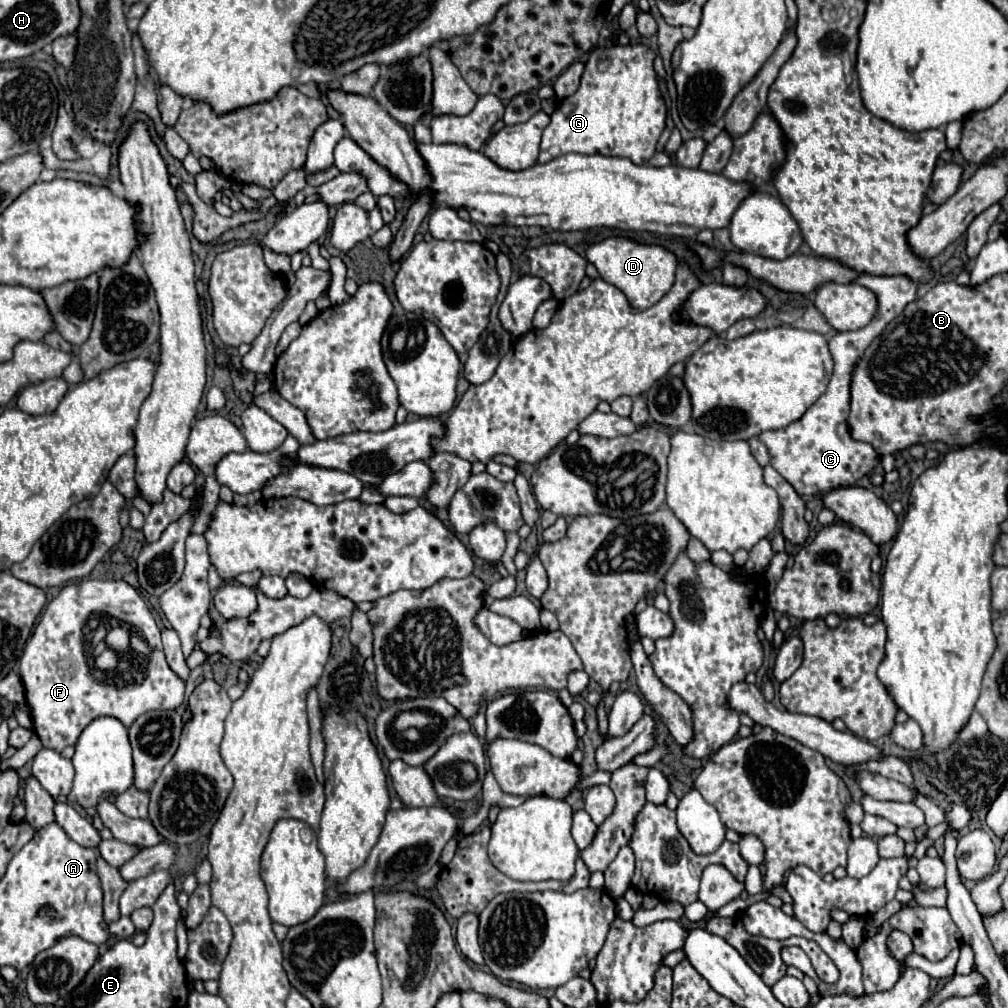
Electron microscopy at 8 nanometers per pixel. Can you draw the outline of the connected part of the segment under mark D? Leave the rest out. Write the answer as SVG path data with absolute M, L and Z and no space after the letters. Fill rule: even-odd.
M607 238L603 242L591 244L587 248L587 260L595 264L595 268L599 270L599 276L605 282L613 284L627 296L629 308L633 312L641 312L657 304L673 286L675 268L677 268L677 258L669 250L661 246L637 244L629 238Z

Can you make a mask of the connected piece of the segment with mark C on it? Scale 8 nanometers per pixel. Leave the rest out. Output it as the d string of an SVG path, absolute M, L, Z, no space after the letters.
M861 274L857 284L873 290L879 300L879 312L871 320L869 326L855 332L841 332L829 340L829 348L835 360L835 372L831 382L819 400L807 408L807 412L793 424L775 432L761 432L759 440L767 446L771 454L771 466L801 494L801 496L821 496L829 490L841 486L853 486L863 476L869 476L877 464L879 454L867 442L857 442L849 436L847 416L849 416L849 384L851 374L857 364L857 358L865 352L865 348L873 342L875 336L883 332L883 328L899 314L903 308L917 298L917 282L909 276L871 276Z

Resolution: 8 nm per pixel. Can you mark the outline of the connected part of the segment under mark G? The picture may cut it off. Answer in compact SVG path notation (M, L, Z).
M643 44L591 50L579 90L573 96L559 102L559 106L551 114L549 126L543 130L539 164L545 164L555 156L561 156L567 152L619 156L619 158L629 158L633 164L647 164L649 158L655 154L657 140L665 128L665 118L667 118L665 102L661 98L659 84L657 84L657 74L653 70L653 58L655 58L655 52Z

